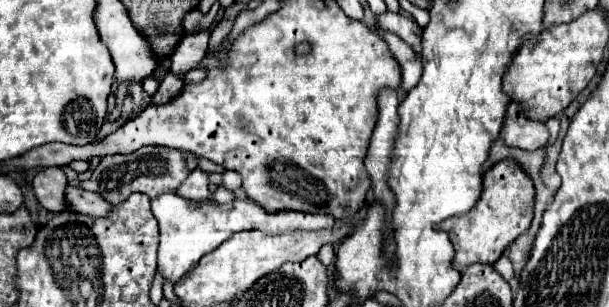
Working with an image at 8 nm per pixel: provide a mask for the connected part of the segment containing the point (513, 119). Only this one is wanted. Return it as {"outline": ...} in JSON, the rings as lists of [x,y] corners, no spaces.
{"outline":[[[512,102],[508,104],[508,112],[500,130],[500,138],[504,144],[522,148],[522,150],[538,150],[540,146],[546,146],[548,130],[544,124],[528,120],[520,114],[520,108]]]}

